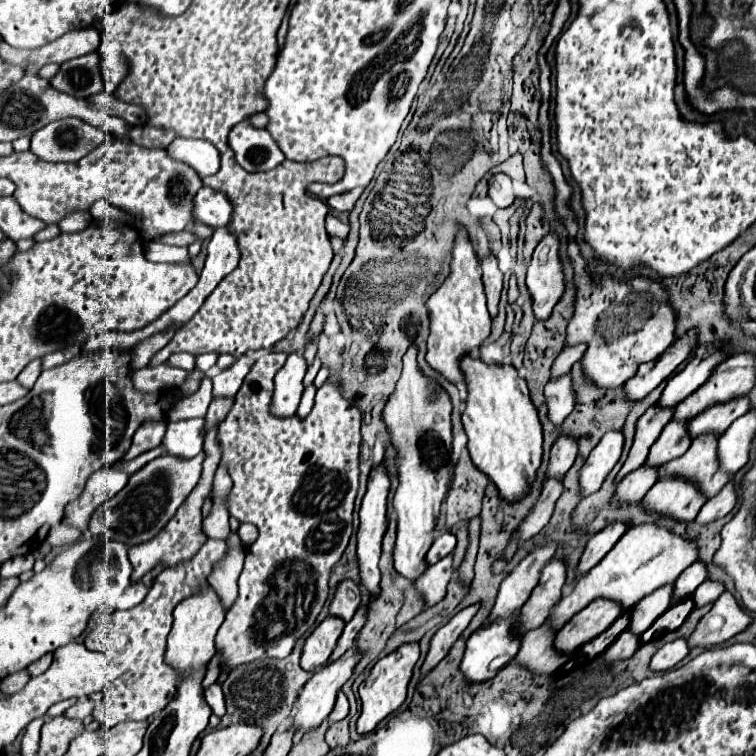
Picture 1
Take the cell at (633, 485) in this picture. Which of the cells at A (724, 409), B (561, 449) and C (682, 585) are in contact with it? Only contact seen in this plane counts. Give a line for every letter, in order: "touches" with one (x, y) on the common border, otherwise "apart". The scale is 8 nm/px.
A: apart
B: apart
C: apart

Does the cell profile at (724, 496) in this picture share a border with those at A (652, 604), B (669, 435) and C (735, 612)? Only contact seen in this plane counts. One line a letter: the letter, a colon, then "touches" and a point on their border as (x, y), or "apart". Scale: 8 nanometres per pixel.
A: apart
B: apart
C: apart

